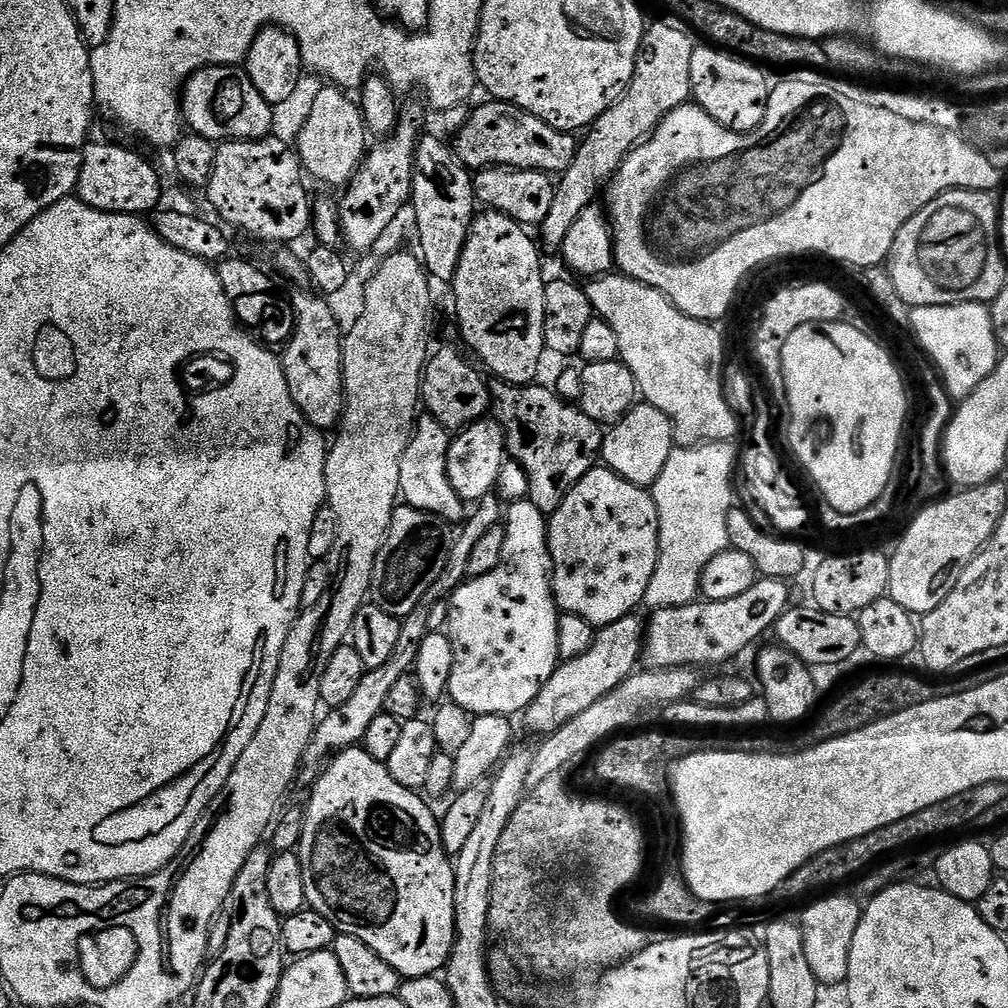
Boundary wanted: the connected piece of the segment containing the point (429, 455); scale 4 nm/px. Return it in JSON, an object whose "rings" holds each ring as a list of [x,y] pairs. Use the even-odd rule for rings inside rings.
{"rings":[[[421,415],[412,429],[412,437],[406,446],[406,454],[402,454],[400,496],[403,503],[409,504],[412,508],[426,510],[449,522],[460,522],[465,519],[466,504],[456,493],[454,486],[450,486],[448,451],[451,445],[452,436],[449,429],[444,428],[442,422],[438,422],[432,416]]]}

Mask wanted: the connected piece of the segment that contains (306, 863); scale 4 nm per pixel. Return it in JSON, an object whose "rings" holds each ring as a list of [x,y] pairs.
{"rings":[[[360,746],[348,748],[332,757],[330,763],[312,785],[310,795],[312,795],[312,801],[304,808],[304,828],[300,831],[300,847],[298,849],[298,855],[302,862],[302,882],[306,882],[307,907],[326,918],[327,922],[332,923],[339,935],[353,936],[366,942],[366,946],[370,946],[370,950],[374,950],[374,954],[378,954],[386,962],[390,962],[390,966],[394,966],[394,970],[400,977],[413,980],[419,976],[437,975],[447,965],[456,941],[456,927],[454,926],[456,870],[453,861],[442,846],[440,822],[437,813],[434,814],[428,809],[427,802],[429,803],[429,801],[419,791],[399,784],[388,773],[387,763],[370,758],[370,754],[366,754],[363,747]]]}

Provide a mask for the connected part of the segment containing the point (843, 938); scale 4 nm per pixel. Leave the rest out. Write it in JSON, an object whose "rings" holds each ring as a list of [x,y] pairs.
{"rings":[[[828,896],[825,900],[816,900],[798,917],[804,939],[806,962],[810,970],[814,970],[816,981],[824,986],[843,985],[848,979],[850,946],[854,942],[854,930],[858,930],[862,911],[861,905],[856,905],[857,901],[849,896]]]}

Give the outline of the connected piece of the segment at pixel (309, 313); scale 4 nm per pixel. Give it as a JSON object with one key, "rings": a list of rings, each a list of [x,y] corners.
{"rings":[[[315,291],[300,292],[291,297],[290,303],[295,312],[295,324],[292,335],[282,352],[282,363],[286,374],[286,386],[290,390],[290,398],[298,406],[298,410],[305,418],[321,430],[332,430],[340,423],[344,414],[344,345],[342,343],[342,328],[336,321],[336,312],[329,301]]]}

